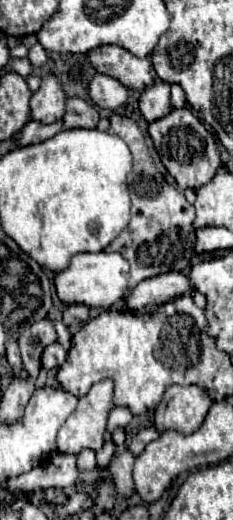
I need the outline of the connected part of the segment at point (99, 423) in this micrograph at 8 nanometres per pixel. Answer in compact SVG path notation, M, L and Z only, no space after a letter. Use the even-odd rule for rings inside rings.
M102 380L78 400L78 408L58 432L58 452L78 454L84 448L98 452L104 446L108 414L114 408L114 382Z

